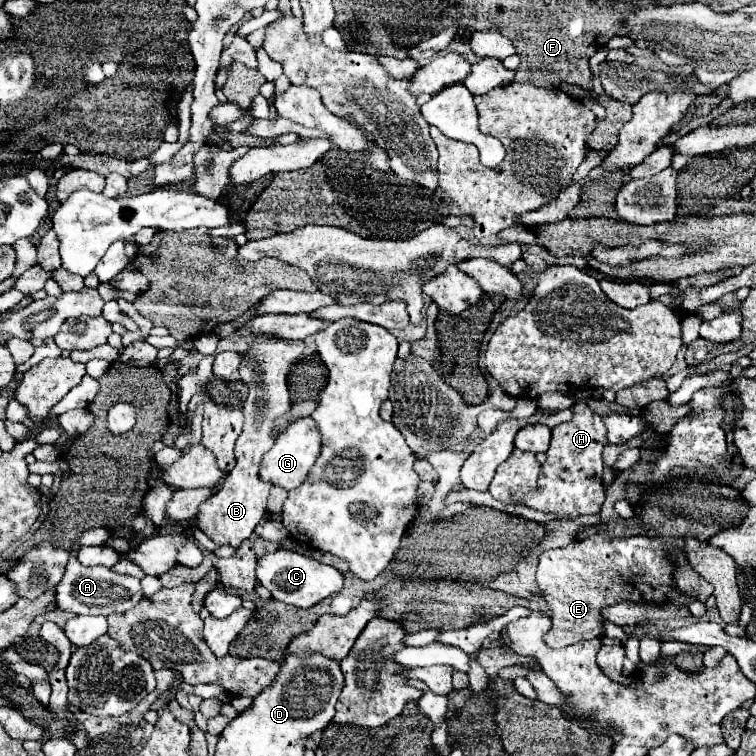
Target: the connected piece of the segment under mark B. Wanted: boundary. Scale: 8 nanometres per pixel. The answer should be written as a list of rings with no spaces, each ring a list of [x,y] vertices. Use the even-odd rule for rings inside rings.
[[[253,338],[253,342],[249,342],[249,350],[241,354],[239,376],[249,386],[249,396],[243,404],[245,426],[235,444],[237,464],[219,486],[219,492],[211,500],[207,500],[197,514],[197,528],[203,530],[211,540],[215,540],[221,546],[223,544],[239,546],[243,540],[247,540],[253,534],[253,528],[265,516],[271,484],[259,478],[259,466],[263,456],[271,450],[275,442],[273,436],[275,420],[291,410],[287,374],[291,366],[297,362],[297,358],[301,358],[303,350],[305,350],[303,340],[275,342],[273,338]]]

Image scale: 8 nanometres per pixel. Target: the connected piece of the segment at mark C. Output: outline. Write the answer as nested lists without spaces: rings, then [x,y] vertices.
[[[277,550],[259,558],[257,580],[273,594],[275,600],[281,600],[297,608],[311,608],[319,604],[323,598],[337,594],[343,588],[345,578],[337,568],[321,564],[309,556],[301,556],[291,550]]]

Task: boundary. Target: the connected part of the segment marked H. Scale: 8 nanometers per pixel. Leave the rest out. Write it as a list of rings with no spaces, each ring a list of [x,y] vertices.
[[[583,402],[573,404],[571,410],[573,410],[573,418],[567,422],[561,422],[559,426],[553,428],[551,446],[547,450],[547,460],[541,464],[539,488],[535,494],[529,494],[525,500],[525,504],[529,508],[545,512],[545,514],[555,514],[555,516],[559,516],[559,520],[575,520],[585,514],[597,514],[605,500],[605,486],[603,486],[603,478],[601,478],[601,474],[603,474],[601,452],[603,452],[603,446],[607,444],[607,436],[605,436],[607,432],[605,432],[603,420]]]

